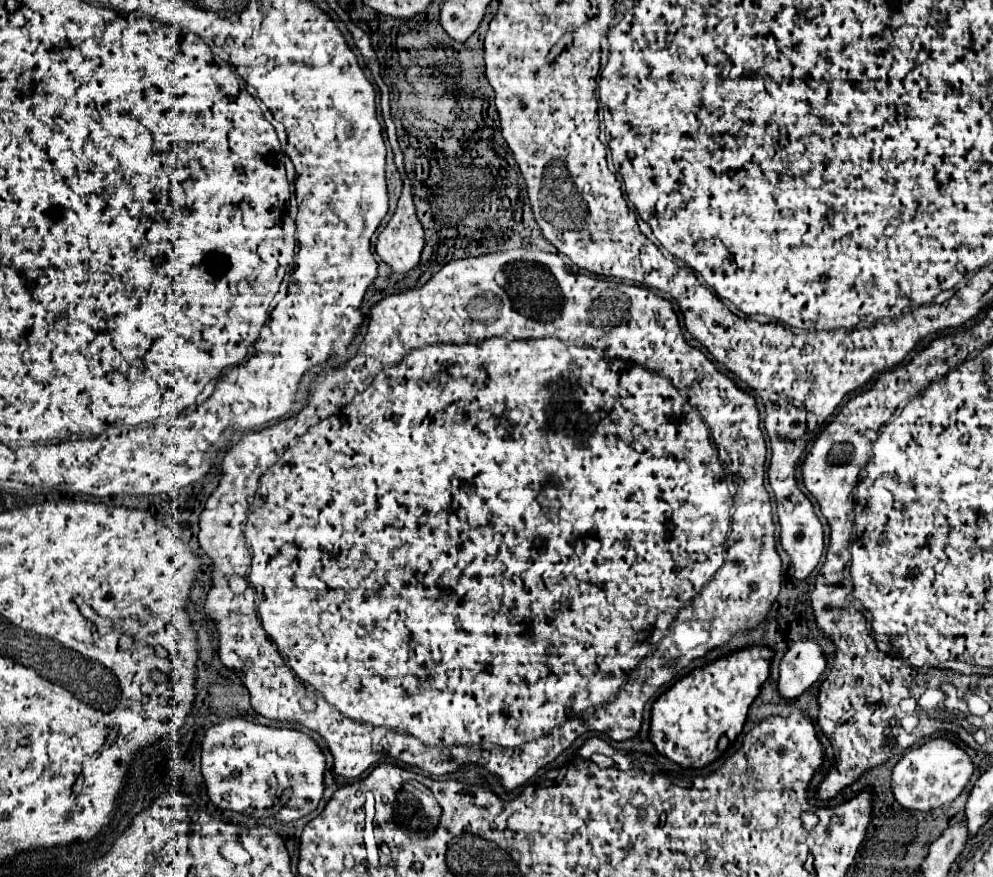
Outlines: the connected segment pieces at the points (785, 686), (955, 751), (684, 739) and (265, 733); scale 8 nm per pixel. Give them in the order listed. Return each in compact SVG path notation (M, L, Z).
M807 638L795 642L779 664L777 690L785 700L799 698L825 670L825 656L821 646Z
M935 738L919 746L919 750L907 752L893 768L891 792L899 806L905 810L931 812L947 802L953 802L967 786L973 774L973 760L947 738Z
M765 646L745 648L675 682L655 700L651 710L649 740L653 742L655 750L681 768L695 770L715 762L721 756L721 750L717 748L719 738L727 736L729 744L733 744L741 734L749 706L769 676L771 656L773 650Z
M227 718L205 734L201 772L207 796L217 808L273 810L277 820L295 822L317 810L323 798L325 756L305 732L261 726L247 718Z

